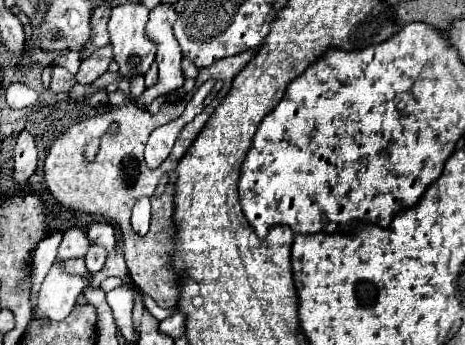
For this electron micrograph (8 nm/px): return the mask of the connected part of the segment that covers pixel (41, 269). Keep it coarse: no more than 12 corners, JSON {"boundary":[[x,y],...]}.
{"boundary":[[63,233],[45,237],[35,247],[31,309],[37,309],[37,293],[57,259]]}

